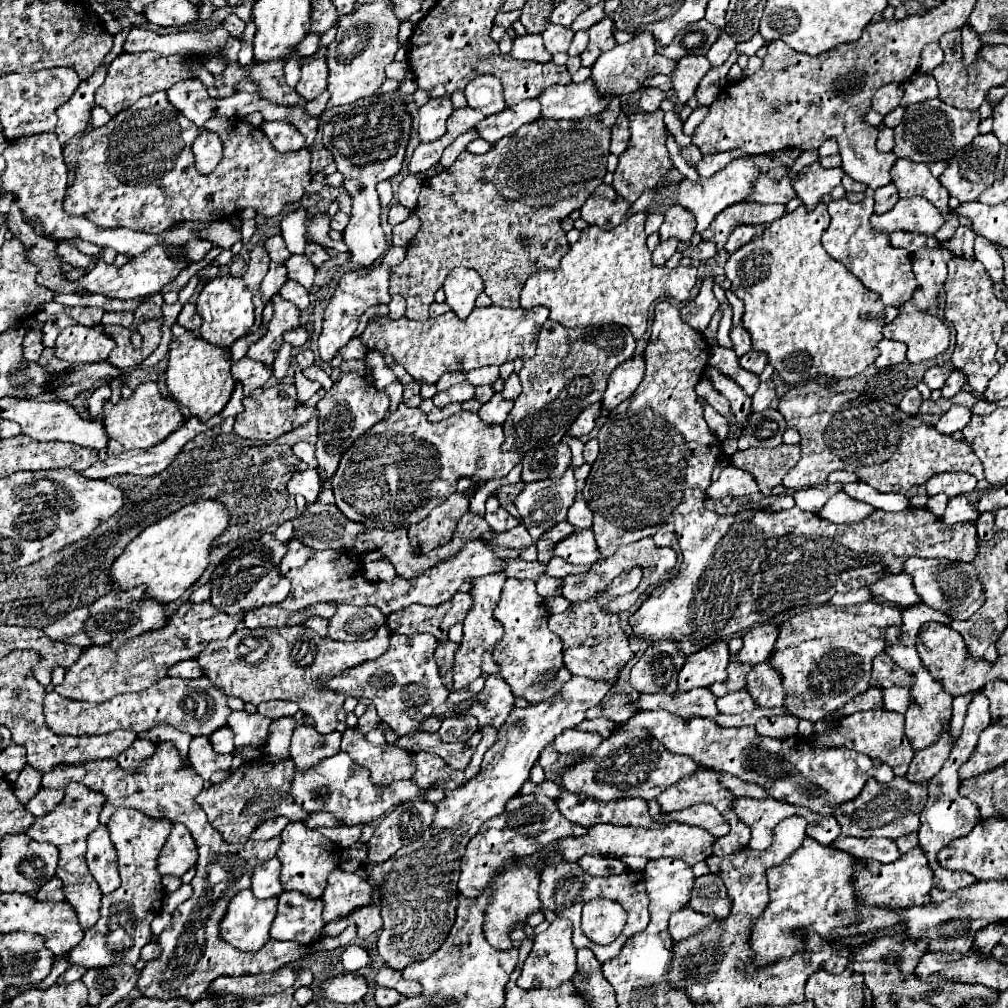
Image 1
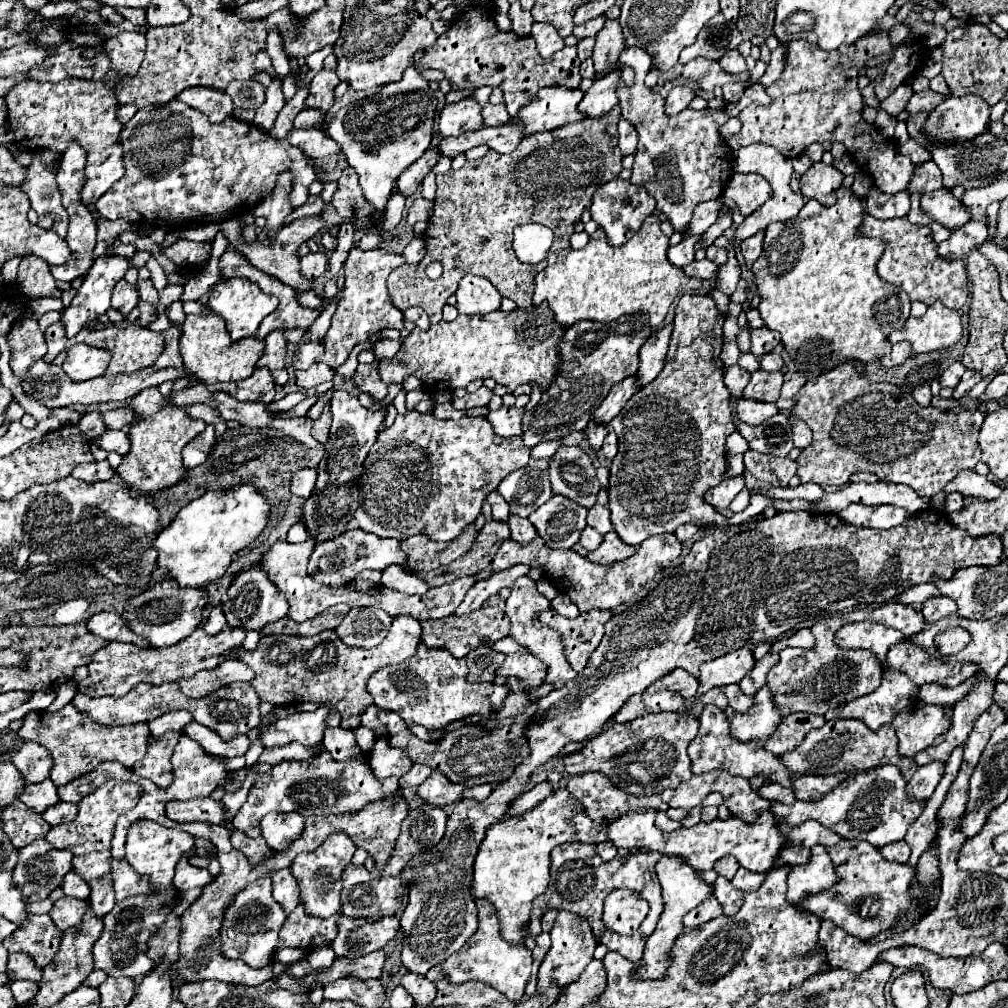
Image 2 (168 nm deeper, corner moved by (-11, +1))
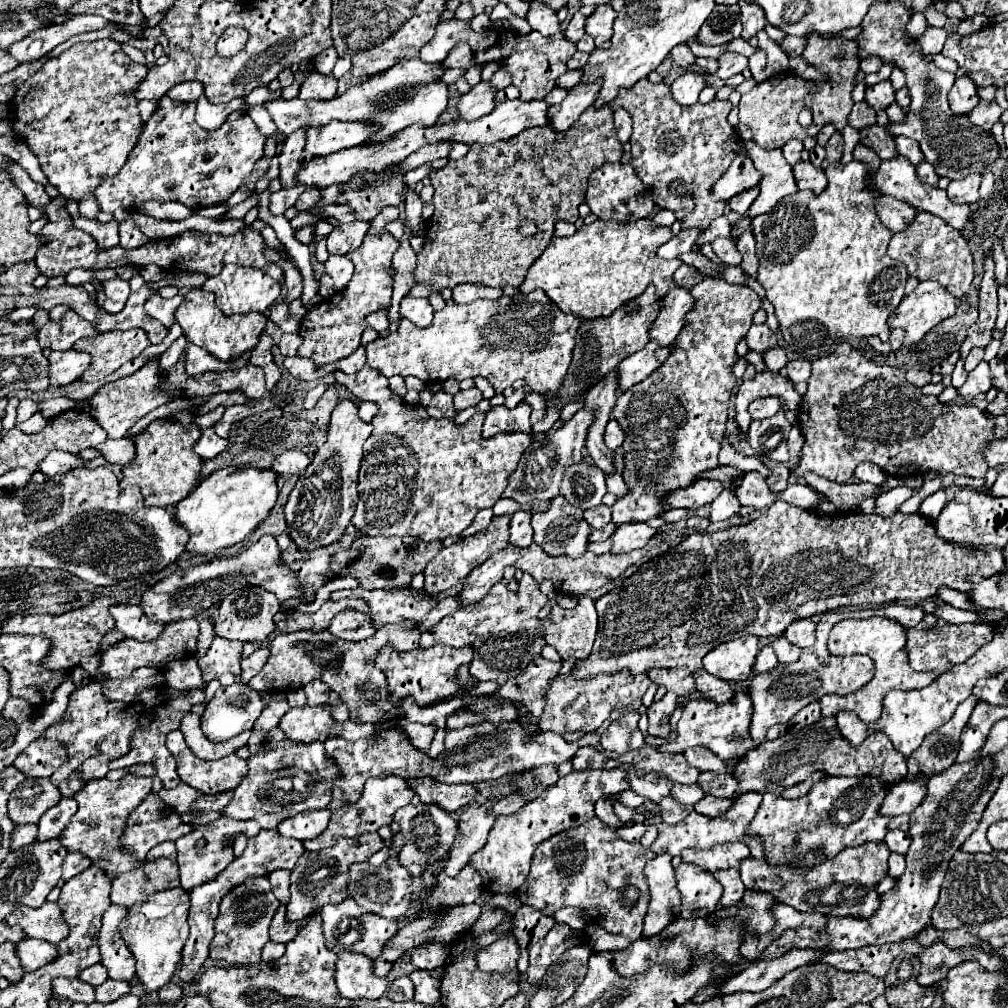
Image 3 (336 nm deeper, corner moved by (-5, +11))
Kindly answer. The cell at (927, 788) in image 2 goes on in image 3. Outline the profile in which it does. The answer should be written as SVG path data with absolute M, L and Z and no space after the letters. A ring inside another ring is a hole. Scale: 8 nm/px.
M918 778L914 782L902 780L888 788L886 798L882 800L882 806L880 806L880 814L890 816L890 818L910 814L918 806L918 802L922 802L924 796L926 796L926 780L924 778Z

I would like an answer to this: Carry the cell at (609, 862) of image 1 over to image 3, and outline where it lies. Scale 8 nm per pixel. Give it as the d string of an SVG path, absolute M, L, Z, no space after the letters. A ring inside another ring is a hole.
M637 823L631 827L620 827L617 830L618 836L627 842L639 841L647 829L645 823Z

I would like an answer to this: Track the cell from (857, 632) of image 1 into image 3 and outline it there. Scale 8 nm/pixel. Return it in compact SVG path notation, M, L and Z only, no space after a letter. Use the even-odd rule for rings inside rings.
M888 604L882 608L874 610L856 610L856 612L842 612L834 610L828 612L820 618L818 628L816 628L816 642L810 648L802 650L802 656L794 664L780 664L778 668L758 674L752 678L752 686L748 690L752 704L754 704L754 714L752 714L752 724L750 724L750 738L756 744L762 744L766 740L766 732L774 724L786 724L794 714L798 714L806 704L820 700L826 694L852 694L864 684L868 684L874 676L874 660L864 654L854 654L854 656L834 656L828 652L828 634L832 626L844 618L872 618L872 616L882 616L888 620L894 620L902 624L904 628L914 628L922 618L924 610L920 606L902 606L902 604Z

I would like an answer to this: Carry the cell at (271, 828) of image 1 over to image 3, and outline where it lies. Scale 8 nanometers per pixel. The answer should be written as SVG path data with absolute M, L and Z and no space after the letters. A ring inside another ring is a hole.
M306 810L300 812L294 818L284 820L278 826L278 832L286 838L296 838L296 840L310 840L310 838L318 838L318 834L322 834L322 830L326 830L330 820L330 810Z

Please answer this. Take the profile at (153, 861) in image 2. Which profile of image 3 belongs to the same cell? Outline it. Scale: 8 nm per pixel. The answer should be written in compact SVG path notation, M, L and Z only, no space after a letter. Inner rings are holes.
M112 904L102 920L102 930L100 930L100 954L102 954L102 964L106 966L108 974L112 980L126 980L132 982L136 978L134 974L134 954L130 954L126 942L120 938L120 922L126 918L128 910L124 906Z

